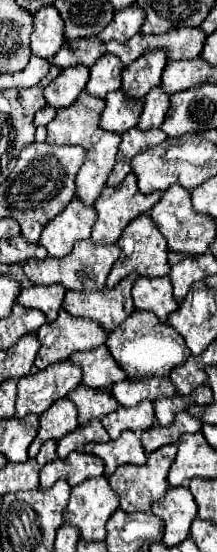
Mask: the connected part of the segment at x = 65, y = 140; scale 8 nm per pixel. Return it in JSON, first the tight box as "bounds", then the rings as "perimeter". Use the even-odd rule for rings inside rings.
{"bounds":[47,94,119,206],"perimeter":[[[81,94],[77,98],[77,102],[73,102],[69,108],[61,108],[57,112],[57,116],[47,124],[47,142],[61,146],[61,144],[79,144],[87,150],[87,160],[81,166],[79,174],[77,174],[77,198],[85,204],[85,206],[95,206],[97,198],[101,196],[105,182],[109,178],[109,172],[115,166],[117,160],[117,146],[119,146],[119,136],[117,134],[109,134],[105,130],[99,128],[99,116],[105,108],[105,102],[101,98],[93,98],[89,94]]]}

